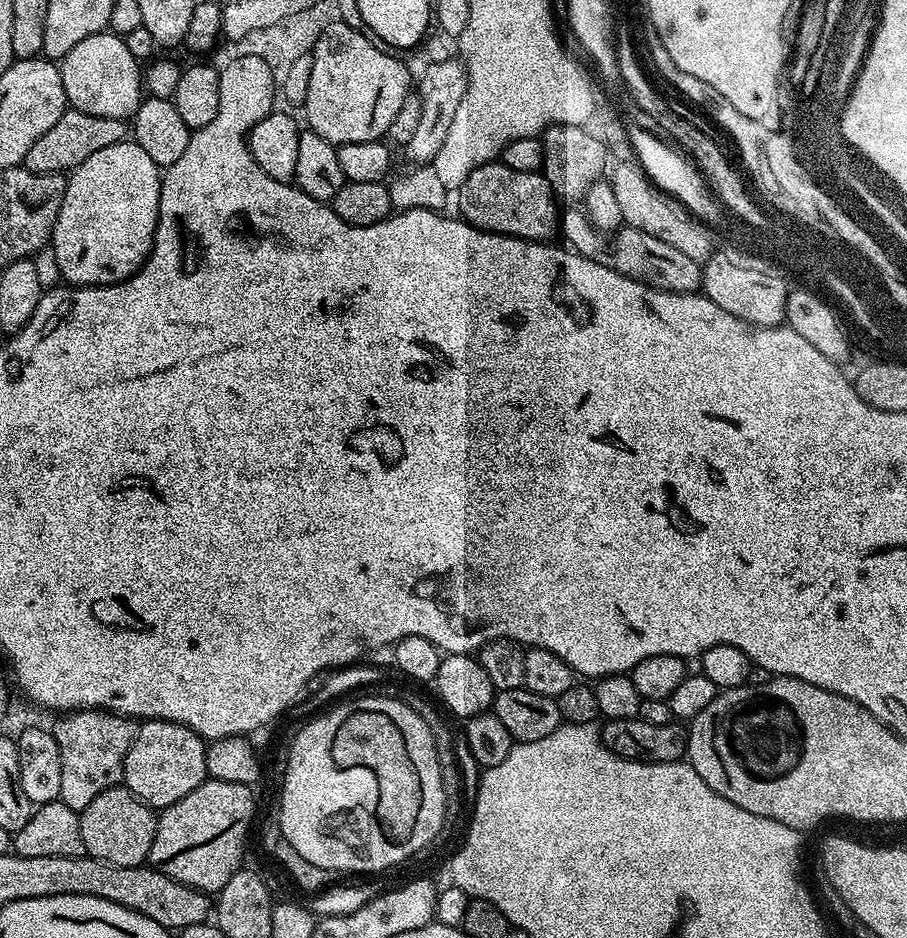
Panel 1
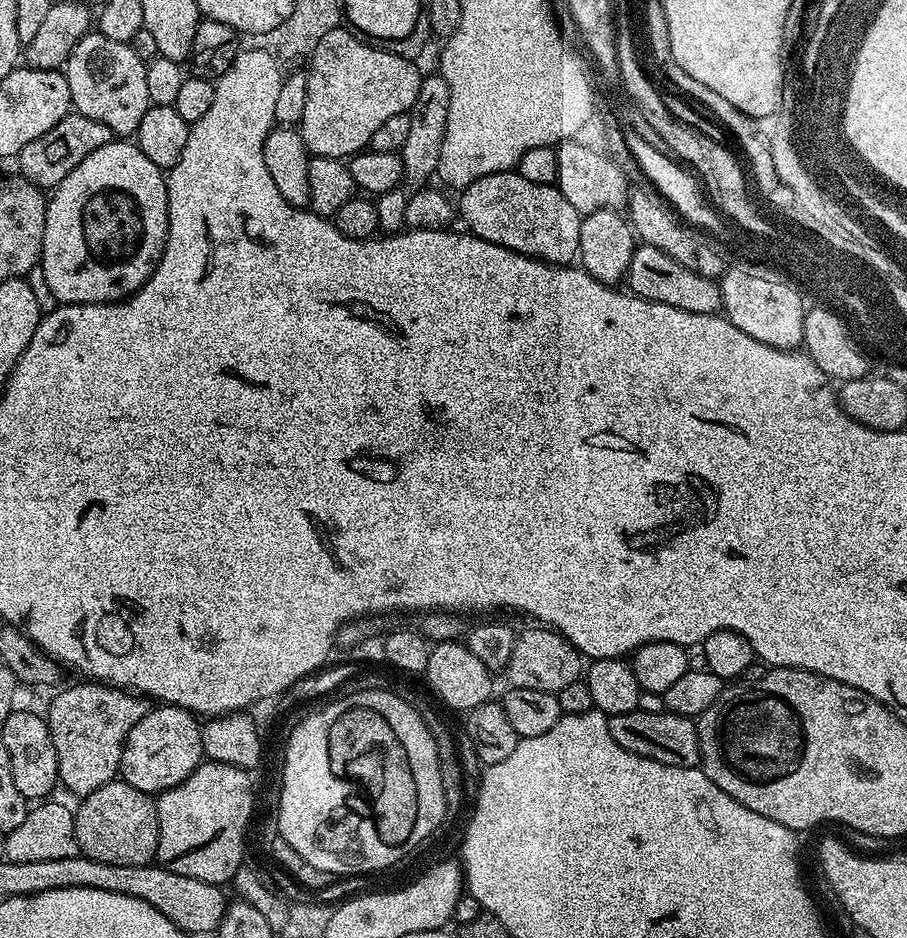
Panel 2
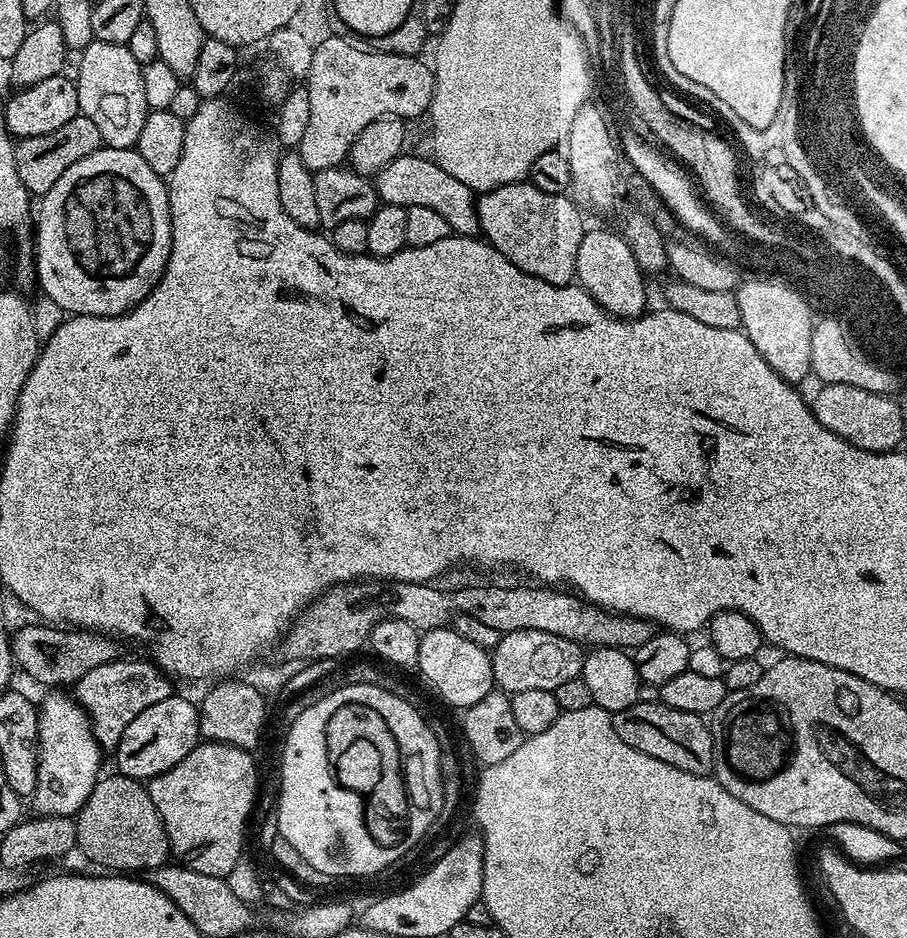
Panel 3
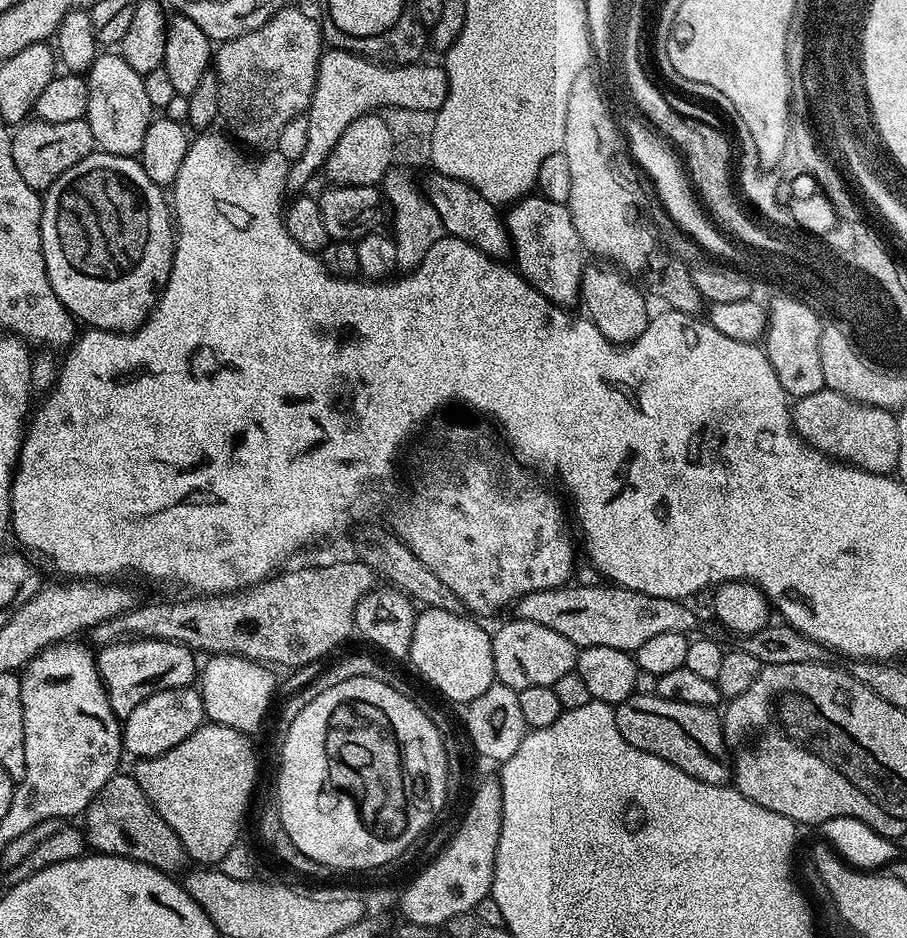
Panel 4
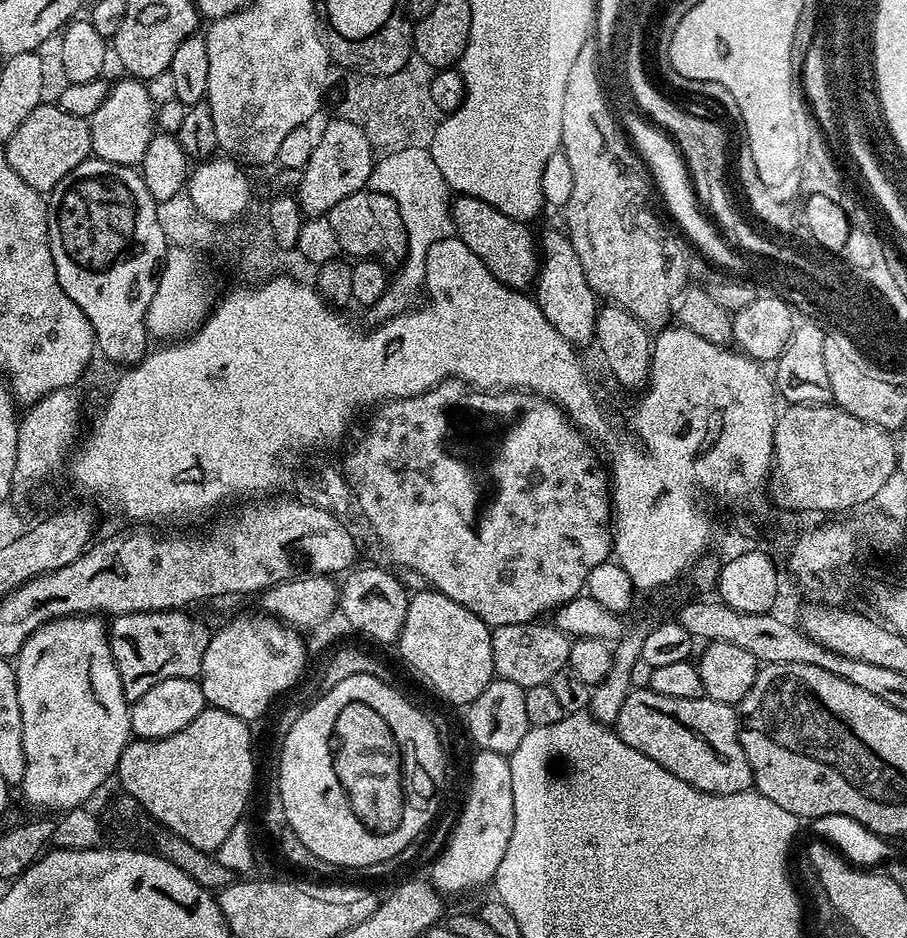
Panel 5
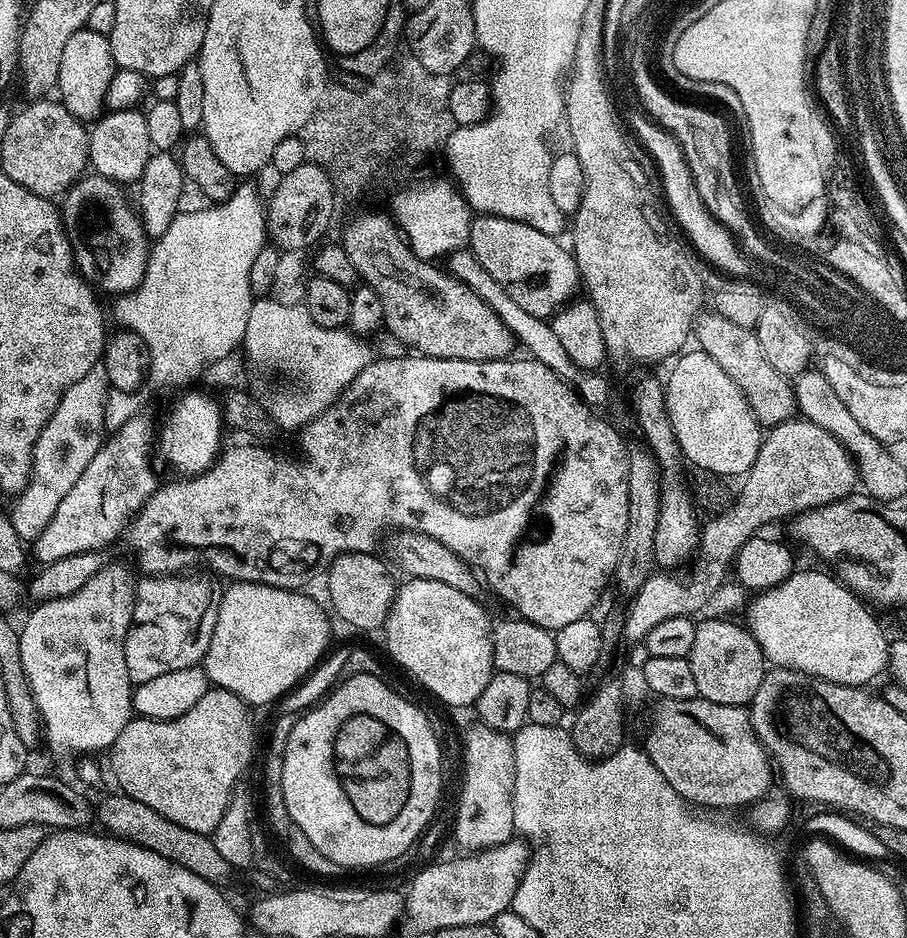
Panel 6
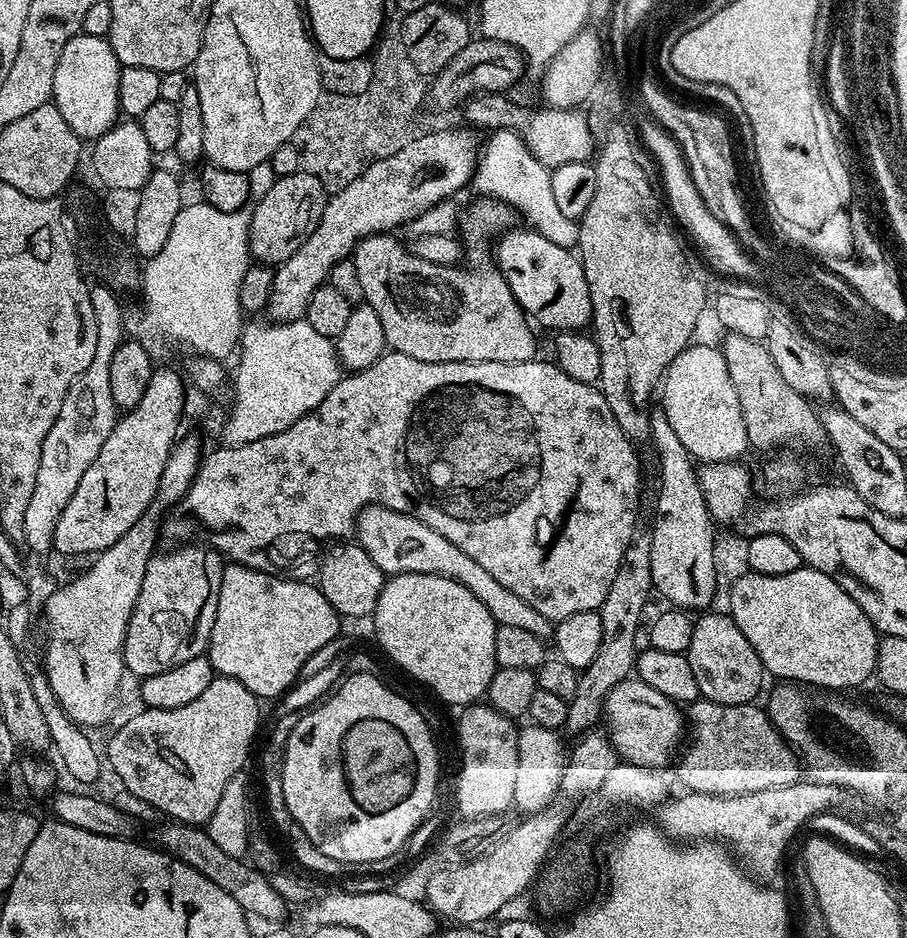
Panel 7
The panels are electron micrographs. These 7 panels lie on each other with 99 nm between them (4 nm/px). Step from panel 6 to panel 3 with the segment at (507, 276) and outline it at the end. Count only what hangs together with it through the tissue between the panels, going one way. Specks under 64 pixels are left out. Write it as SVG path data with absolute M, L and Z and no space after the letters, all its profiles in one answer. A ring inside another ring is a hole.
M401 154L390 162L374 177L377 197L385 204L413 208L426 206L426 210L434 210L444 219L446 226L450 226L457 236L480 236L480 223L476 209L477 193L470 190L463 182L458 182L442 166L438 166L435 159L424 156L408 156Z

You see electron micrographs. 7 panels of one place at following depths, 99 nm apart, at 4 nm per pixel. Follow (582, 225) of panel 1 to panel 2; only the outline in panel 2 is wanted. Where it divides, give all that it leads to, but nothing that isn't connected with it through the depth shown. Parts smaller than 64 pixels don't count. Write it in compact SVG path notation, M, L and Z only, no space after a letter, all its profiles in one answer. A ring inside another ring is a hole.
M640 244L634 250L626 273L626 288L633 296L662 302L666 306L674 306L678 310L690 310L694 314L715 316L724 307L720 285L717 281L702 278L698 274L694 274L694 270L686 270L686 266L682 266L682 262L674 262L674 258L670 258L670 254L662 254L662 250L654 250L654 246L649 244Z

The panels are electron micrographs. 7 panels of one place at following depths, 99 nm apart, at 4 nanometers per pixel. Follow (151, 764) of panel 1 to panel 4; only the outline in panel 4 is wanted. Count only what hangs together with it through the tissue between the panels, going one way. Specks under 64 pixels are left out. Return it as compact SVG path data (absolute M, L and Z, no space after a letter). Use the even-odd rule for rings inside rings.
M195 687L171 688L170 690L158 690L158 694L150 694L146 702L138 702L134 710L130 710L128 716L122 720L122 748L132 758L145 760L166 754L178 742L190 738L194 730L205 723L204 703L199 691Z

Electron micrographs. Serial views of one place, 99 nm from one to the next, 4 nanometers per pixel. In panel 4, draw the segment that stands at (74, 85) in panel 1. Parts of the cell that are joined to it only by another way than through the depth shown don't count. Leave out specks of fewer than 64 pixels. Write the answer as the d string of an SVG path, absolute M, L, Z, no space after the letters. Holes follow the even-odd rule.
M104 50L97 55L96 61L86 73L88 82L88 103L87 121L90 126L90 134L94 134L97 149L101 152L118 154L119 156L139 157L142 150L142 142L146 138L146 130L152 125L154 109L150 98L146 98L146 86L144 78L136 73L134 66L126 62L124 57L112 50Z

